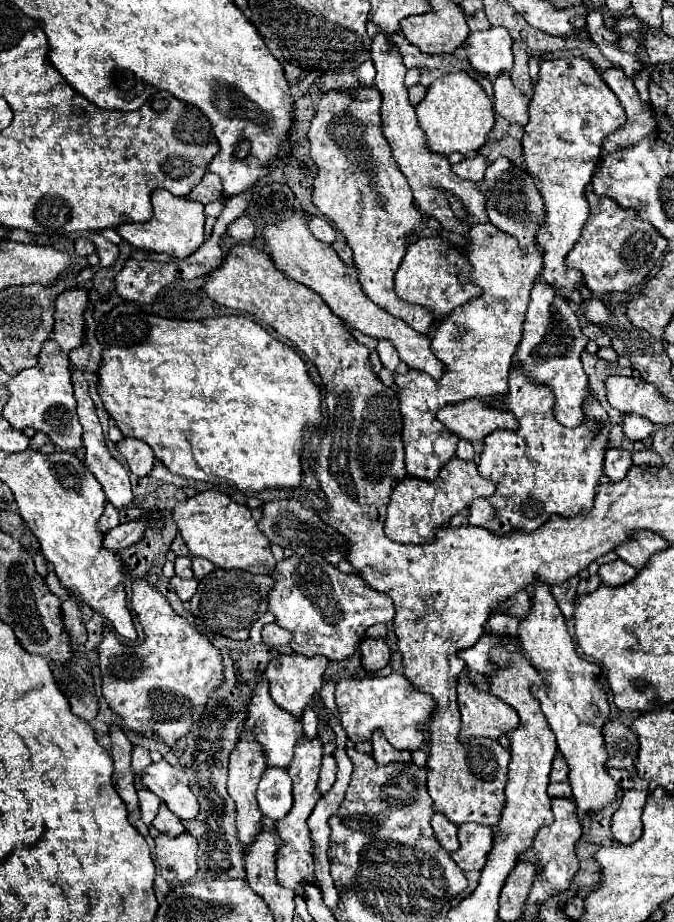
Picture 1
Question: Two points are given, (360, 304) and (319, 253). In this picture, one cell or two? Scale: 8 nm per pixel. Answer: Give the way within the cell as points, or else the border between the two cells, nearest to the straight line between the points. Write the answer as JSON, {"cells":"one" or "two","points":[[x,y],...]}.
{"cells":"one","points":[[326,281]]}

